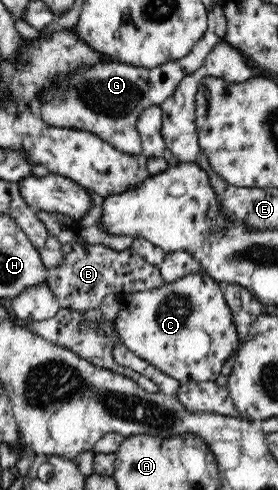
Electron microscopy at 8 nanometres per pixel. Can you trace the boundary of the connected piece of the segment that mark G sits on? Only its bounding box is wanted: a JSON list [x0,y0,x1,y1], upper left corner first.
[35,30,222,155]

